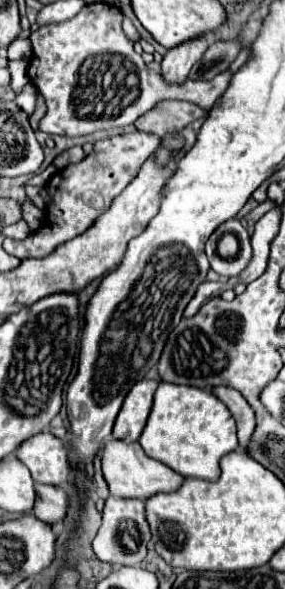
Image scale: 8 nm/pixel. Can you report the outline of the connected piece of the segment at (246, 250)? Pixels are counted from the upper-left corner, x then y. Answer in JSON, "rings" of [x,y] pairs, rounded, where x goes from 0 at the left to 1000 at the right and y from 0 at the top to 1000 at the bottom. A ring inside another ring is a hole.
{"rings":[[[832,370],[796,374],[789,380],[775,380],[775,384],[733,401],[733,407],[726,407],[726,414],[719,414],[719,431],[726,431],[726,438],[733,438],[740,455],[747,455],[761,465],[796,469],[796,472],[804,472],[804,469],[825,469],[825,465],[839,465],[839,462],[874,448],[874,441],[881,441],[874,394],[846,384],[846,377],[839,377]],[[796,394],[825,397],[832,407],[839,407],[839,428],[832,428],[818,438],[775,438],[775,435],[761,431],[761,411],[768,411],[775,401],[796,397]]]}

